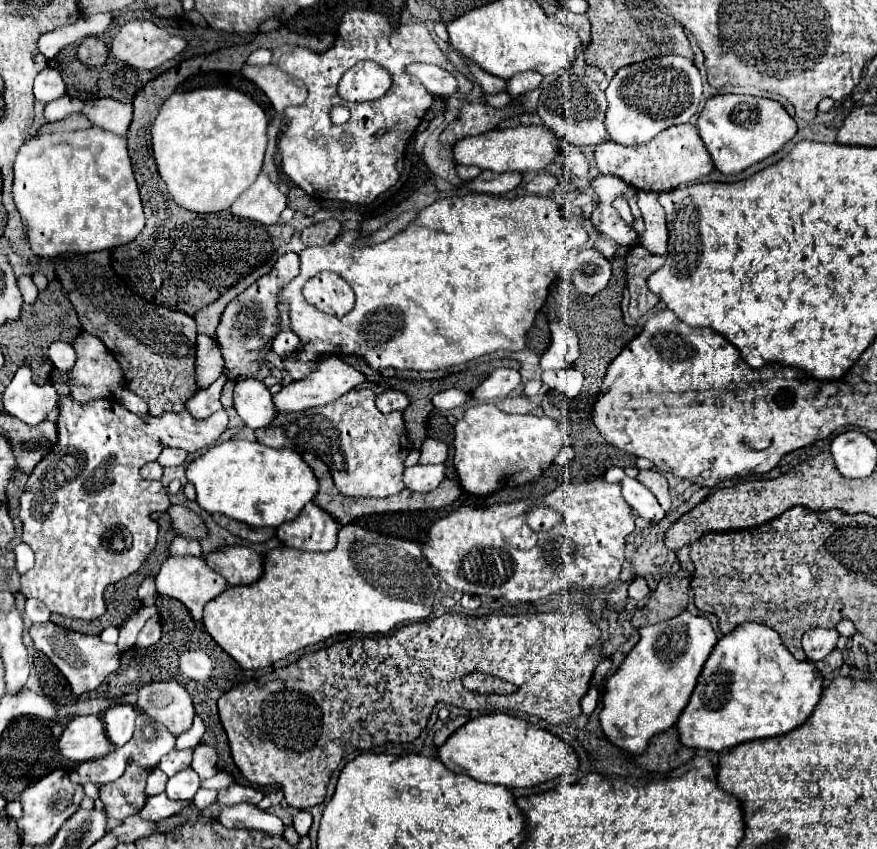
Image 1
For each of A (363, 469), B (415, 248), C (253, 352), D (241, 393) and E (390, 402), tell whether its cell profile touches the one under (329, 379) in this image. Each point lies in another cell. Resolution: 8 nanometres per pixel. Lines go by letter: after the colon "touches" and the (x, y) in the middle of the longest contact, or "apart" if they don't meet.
A: touches (317, 405)
B: touches (316, 366)
C: apart
D: touches (273, 404)
E: apart

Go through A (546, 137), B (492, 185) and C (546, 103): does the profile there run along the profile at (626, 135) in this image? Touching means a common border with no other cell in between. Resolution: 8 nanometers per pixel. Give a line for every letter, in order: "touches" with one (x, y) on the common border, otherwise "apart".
A: apart
B: apart
C: touches (606, 106)

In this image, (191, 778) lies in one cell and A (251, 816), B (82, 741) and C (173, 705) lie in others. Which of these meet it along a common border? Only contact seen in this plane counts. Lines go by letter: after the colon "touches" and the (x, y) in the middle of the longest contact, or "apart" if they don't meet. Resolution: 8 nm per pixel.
A: apart
B: apart
C: apart

